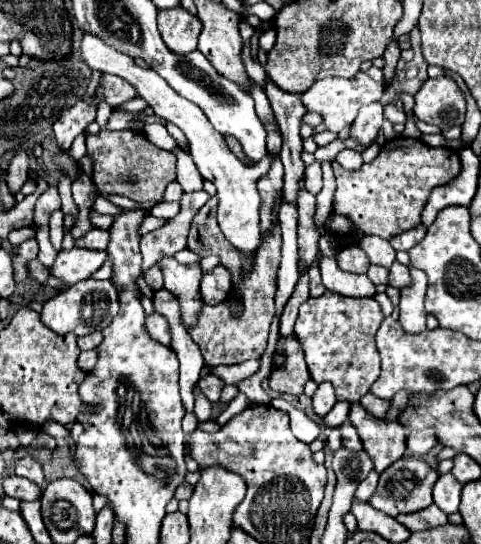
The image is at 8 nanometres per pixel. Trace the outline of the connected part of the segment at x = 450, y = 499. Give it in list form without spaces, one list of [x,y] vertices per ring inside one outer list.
[[[441,475],[433,487],[433,501],[445,513],[455,513],[459,509],[461,483],[451,475]]]

